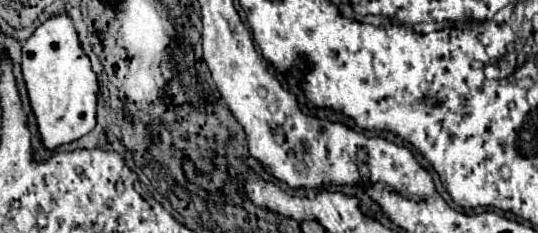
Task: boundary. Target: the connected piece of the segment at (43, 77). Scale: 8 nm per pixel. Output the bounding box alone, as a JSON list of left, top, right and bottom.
[22,16,96,150]

